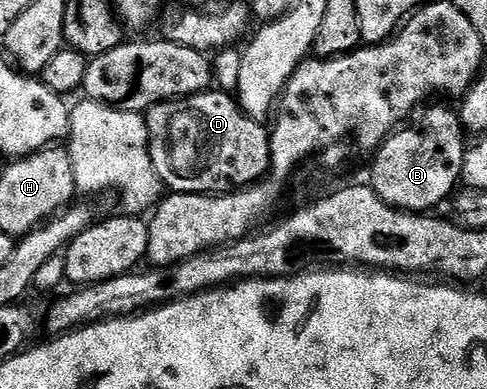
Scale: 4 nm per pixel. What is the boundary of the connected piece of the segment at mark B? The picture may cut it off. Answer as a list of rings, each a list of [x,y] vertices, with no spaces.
[[[442,104],[426,107],[419,107],[409,123],[391,132],[372,156],[370,187],[384,202],[404,212],[437,209],[434,207],[441,200],[447,201],[455,193],[462,178],[468,144],[462,141],[464,129],[459,113]]]

